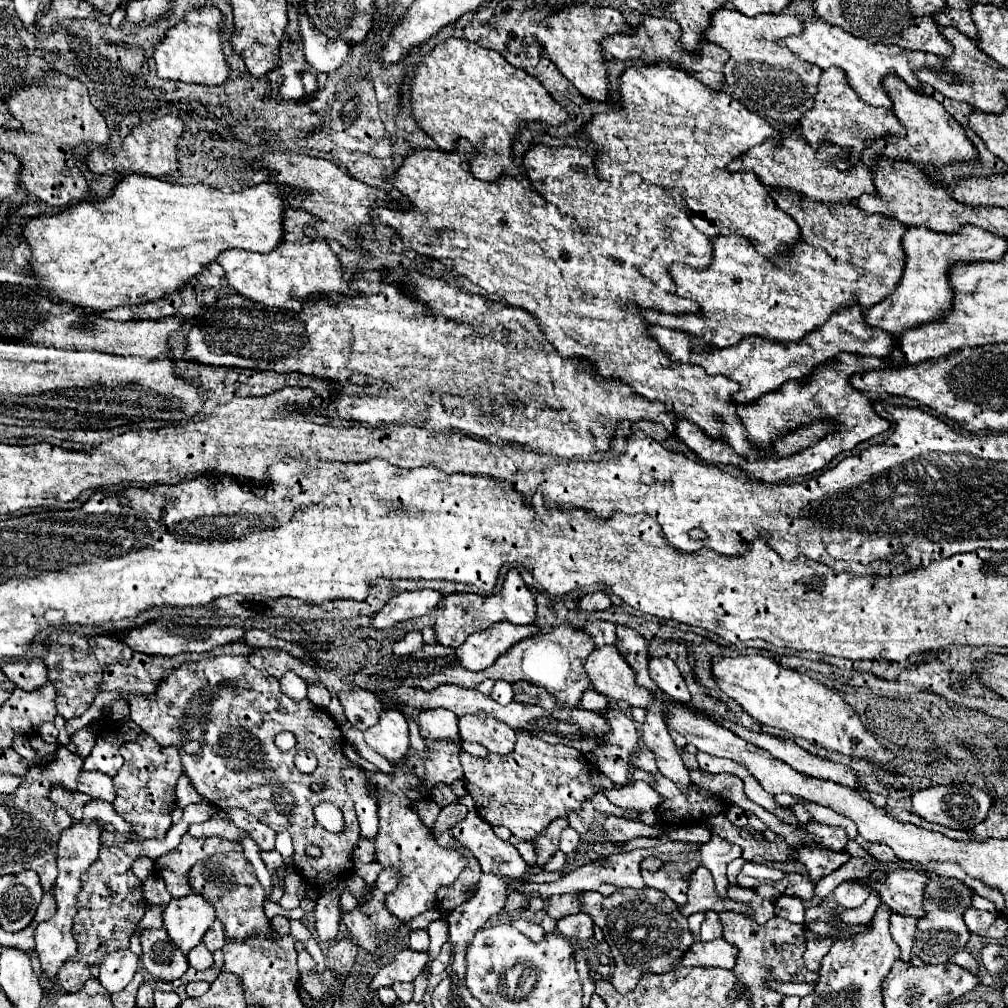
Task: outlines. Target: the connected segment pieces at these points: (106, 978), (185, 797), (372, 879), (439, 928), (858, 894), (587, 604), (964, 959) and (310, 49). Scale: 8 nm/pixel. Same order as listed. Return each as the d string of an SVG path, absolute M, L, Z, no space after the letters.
M117 950L105 956L105 960L101 962L99 982L109 994L115 994L121 992L121 988L125 988L133 980L137 970L139 958L131 950Z
M183 774L181 776L181 780L179 780L179 784L177 784L177 806L181 806L181 808L185 808L185 806L189 806L189 804L197 804L197 802L201 802L203 798L195 792L195 788L193 788L193 784L191 784L191 780L187 780L187 776Z
M373 861L369 864L355 866L354 873L361 876L367 884L374 885L381 870L383 870L383 866L378 861Z
M433 920L427 928L429 932L429 938L431 938L431 946L429 946L429 962L433 962L433 958L439 954L441 946L447 942L447 936L449 936L449 924L447 920Z
M845 880L835 888L835 900L843 908L859 908L867 900L867 896L869 888L865 888L863 884L857 886L855 880Z
M593 592L593 594L585 594L581 600L579 600L579 612L587 612L587 616L591 616L593 612L599 612L599 610L607 610L611 608L611 600L609 600L609 594L605 592Z
M959 952L957 956L953 956L953 960L951 960L953 964L957 964L957 966L961 966L961 968L965 968L965 970L969 970L969 972L973 972L973 974L979 974L979 964L977 964L977 960L969 954L969 952Z
M301 6L299 10L299 24L301 30L299 34L303 36L303 44L305 44L305 60L321 74L331 74L335 70L339 70L349 54L351 48L345 42L333 42L327 36L323 36L321 32L317 32L309 20L309 16L305 14L305 8Z

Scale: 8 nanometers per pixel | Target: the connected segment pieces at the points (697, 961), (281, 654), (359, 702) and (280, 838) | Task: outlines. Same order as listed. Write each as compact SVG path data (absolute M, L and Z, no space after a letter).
M725 938L711 940L711 942L695 942L677 962L675 968L683 966L713 966L713 968L727 968L731 970L737 958L737 950L727 944Z
M269 648L269 650L255 650L253 652L253 656L249 656L247 658L257 670L261 670L261 672L267 672L267 674L271 674L271 676L275 676L277 680L285 674L285 672L295 672L297 676L301 676L303 680L307 680L309 684L317 684L317 674L315 674L315 670L309 666L309 664L305 664L305 662L301 662L299 658L295 658L295 656L291 656L291 654L287 654L285 650L273 650L273 648Z
M353 690L353 692L343 692L339 696L347 720L351 722L353 728L357 730L367 730L369 726L379 722L379 716L383 712L383 704L381 700L377 700L377 696L373 692L367 690Z
M279 832L277 834L277 840L275 840L275 848L283 854L285 860L289 860L293 856L293 842L291 842L291 836L287 832Z

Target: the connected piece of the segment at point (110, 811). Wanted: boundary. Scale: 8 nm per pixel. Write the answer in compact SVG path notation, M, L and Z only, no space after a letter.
M91 800L85 806L85 810L83 810L83 820L85 820L85 824L89 824L89 822L95 820L101 828L105 824L113 824L117 828L117 832L123 834L129 842L137 842L139 840L137 832L129 824L125 824L125 820L121 820L121 816L115 812L113 804L109 804L105 800Z

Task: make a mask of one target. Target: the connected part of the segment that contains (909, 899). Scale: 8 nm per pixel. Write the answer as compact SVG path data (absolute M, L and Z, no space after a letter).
M885 872L885 878L879 882L871 882L869 878L863 878L871 886L871 890L877 890L883 898L883 904L887 904L893 912L901 916L913 916L921 918L925 916L923 902L925 902L925 886L927 878L919 872Z

